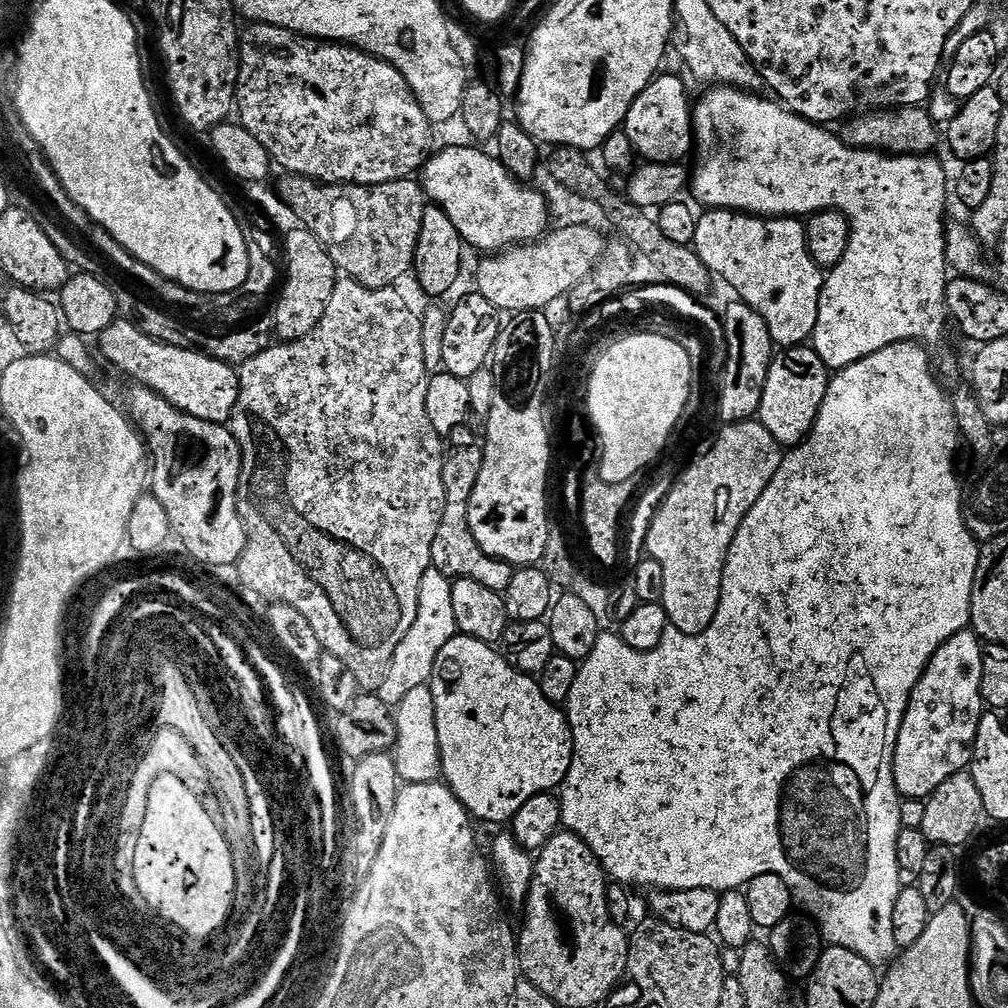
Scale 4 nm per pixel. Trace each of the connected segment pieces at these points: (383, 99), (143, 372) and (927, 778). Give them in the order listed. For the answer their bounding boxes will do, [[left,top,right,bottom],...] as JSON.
[[236,23,434,184],[98,318,240,425],[894,630,985,801]]

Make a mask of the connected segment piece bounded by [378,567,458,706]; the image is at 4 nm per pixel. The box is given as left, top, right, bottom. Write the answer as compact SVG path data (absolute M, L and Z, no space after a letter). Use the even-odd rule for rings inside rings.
M430 567L426 570L420 587L418 618L414 626L410 626L410 634L406 634L406 638L402 638L402 642L394 650L394 662L390 662L390 670L384 675L384 681L378 690L382 702L397 706L403 702L410 690L427 685L431 681L438 654L442 654L442 646L446 646L446 642L450 642L458 634L452 586L453 581L443 576L437 568Z

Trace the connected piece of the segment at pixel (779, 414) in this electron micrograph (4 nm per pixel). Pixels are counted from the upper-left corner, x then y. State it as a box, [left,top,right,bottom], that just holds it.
[758,346,830,446]

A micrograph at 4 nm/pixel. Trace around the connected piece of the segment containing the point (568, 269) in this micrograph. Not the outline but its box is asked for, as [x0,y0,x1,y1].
[476,226,608,314]

